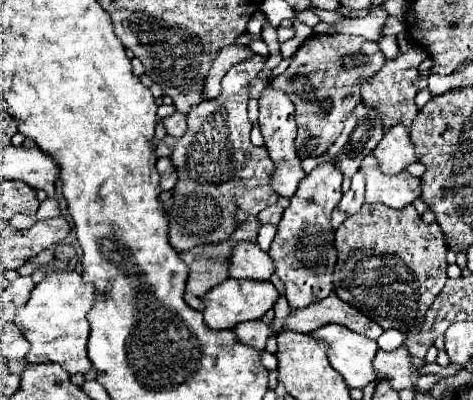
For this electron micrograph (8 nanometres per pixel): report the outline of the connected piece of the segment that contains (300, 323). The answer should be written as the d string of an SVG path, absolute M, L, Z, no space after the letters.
M329 295L327 299L317 301L305 309L291 309L283 327L299 331L299 333L309 333L329 323L349 327L351 331L363 333L369 339L379 339L379 335L383 333L383 329L375 321L365 317L361 311L357 311L349 303L341 301L337 295Z

